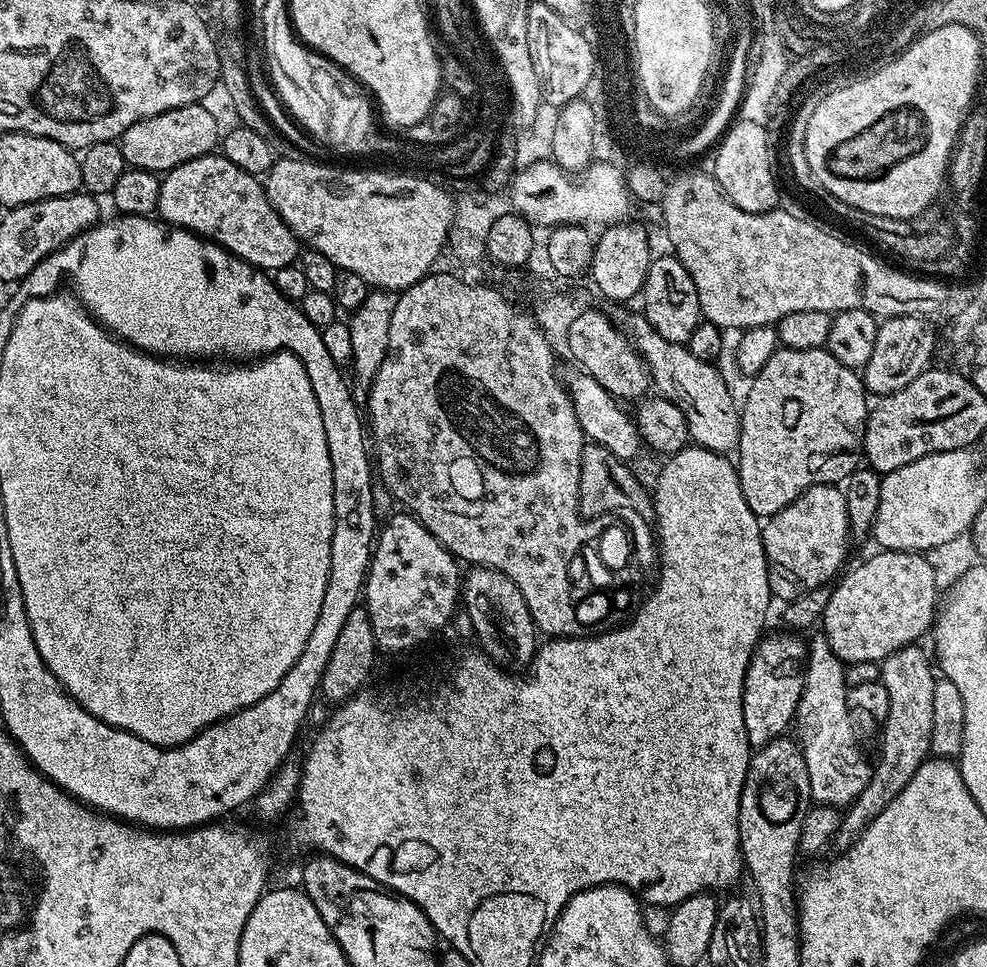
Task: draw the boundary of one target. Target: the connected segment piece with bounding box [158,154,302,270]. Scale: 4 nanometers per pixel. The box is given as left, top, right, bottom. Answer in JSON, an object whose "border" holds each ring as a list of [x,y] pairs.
{"border":[[[223,154],[199,156],[163,173],[158,198],[161,221],[186,228],[205,240],[213,240],[261,270],[275,270],[297,263],[302,245],[265,194],[264,185],[246,170],[238,170]]]}

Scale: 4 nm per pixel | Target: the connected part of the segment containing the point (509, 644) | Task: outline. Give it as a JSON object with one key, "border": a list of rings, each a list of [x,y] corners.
{"border":[[[472,566],[463,573],[460,586],[462,611],[470,616],[475,632],[475,639],[480,640],[479,647],[489,660],[505,670],[527,669],[536,657],[538,647],[538,629],[522,598],[522,590],[493,568]]]}

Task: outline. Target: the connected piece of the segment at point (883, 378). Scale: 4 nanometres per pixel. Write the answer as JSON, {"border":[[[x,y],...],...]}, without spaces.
{"border":[[[905,314],[879,321],[878,338],[874,338],[874,354],[870,354],[870,362],[866,362],[862,370],[864,387],[869,393],[882,397],[894,390],[902,390],[902,386],[914,382],[914,378],[918,378],[918,374],[933,363],[932,351],[936,348],[936,340],[938,344],[938,332],[924,319],[920,314]]]}

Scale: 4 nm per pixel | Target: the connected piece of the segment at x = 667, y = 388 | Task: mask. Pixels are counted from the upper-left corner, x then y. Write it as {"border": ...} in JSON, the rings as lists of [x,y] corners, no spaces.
{"border":[[[643,314],[630,317],[625,322],[624,328],[622,327],[622,332],[630,343],[636,347],[641,360],[647,364],[651,387],[659,395],[672,400],[674,406],[678,406],[678,410],[682,410],[682,414],[688,423],[689,441],[693,445],[706,450],[714,450],[721,454],[735,453],[740,446],[740,413],[737,401],[733,399],[732,392],[726,381],[723,380],[717,365],[713,361],[704,360],[700,356],[690,354],[687,344],[670,342],[670,338],[662,338],[662,334],[658,334],[658,330],[654,330],[650,326],[650,322]]]}

